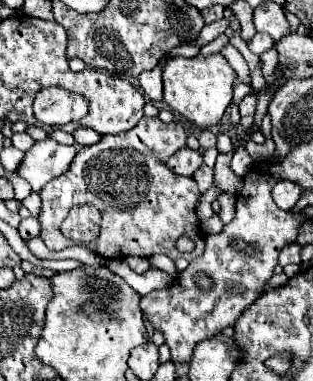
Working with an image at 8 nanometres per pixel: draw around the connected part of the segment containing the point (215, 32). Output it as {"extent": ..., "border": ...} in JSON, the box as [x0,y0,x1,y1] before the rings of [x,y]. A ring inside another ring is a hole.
{"extent":[196,17,230,47],"border":[[[224,17],[222,21],[214,21],[214,23],[210,23],[210,25],[204,25],[204,29],[200,31],[200,35],[198,35],[198,39],[196,39],[196,45],[198,45],[198,47],[204,47],[204,45],[210,43],[212,39],[216,39],[220,33],[224,33],[228,25],[230,25],[230,21],[228,21],[226,17]]]}

